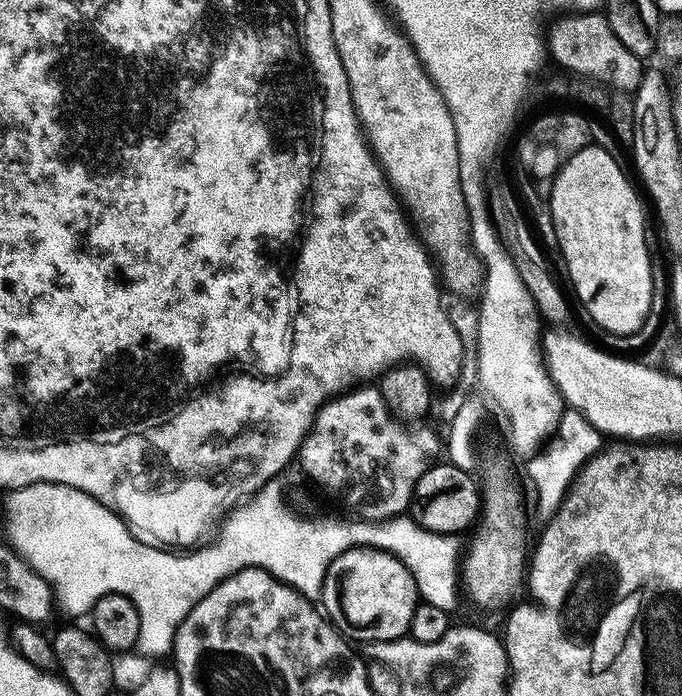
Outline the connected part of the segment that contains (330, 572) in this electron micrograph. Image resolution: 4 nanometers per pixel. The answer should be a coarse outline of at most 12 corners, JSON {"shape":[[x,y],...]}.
{"shape":[[347,548],[323,611],[353,641],[401,639],[416,583],[398,557]]}

